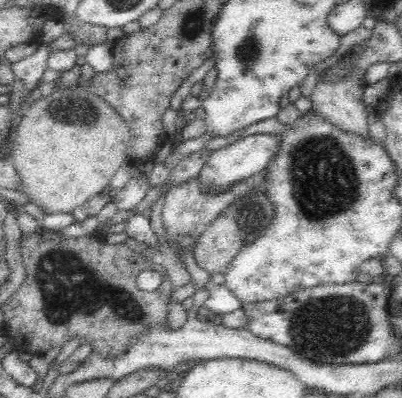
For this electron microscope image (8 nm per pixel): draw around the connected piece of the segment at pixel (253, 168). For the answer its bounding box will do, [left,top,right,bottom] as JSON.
[200,133,282,190]

